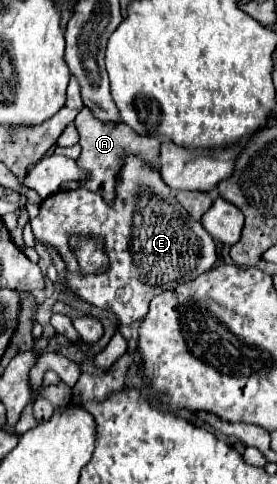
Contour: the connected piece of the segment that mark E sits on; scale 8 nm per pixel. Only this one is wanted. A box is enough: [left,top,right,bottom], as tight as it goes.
[31,156,217,324]

